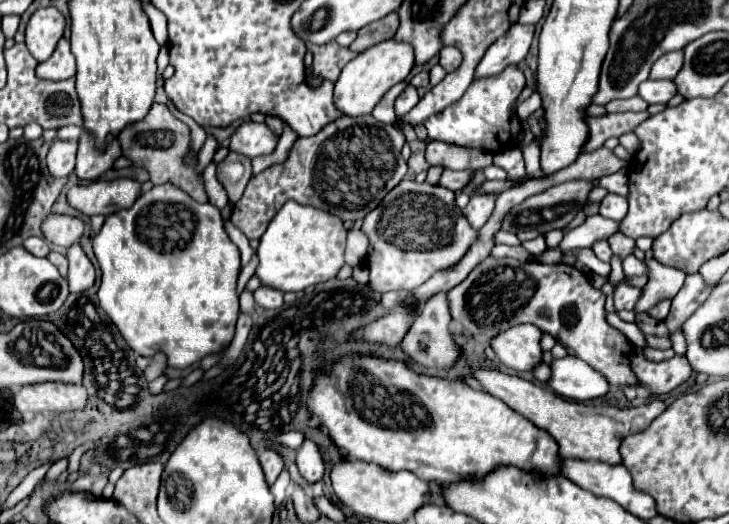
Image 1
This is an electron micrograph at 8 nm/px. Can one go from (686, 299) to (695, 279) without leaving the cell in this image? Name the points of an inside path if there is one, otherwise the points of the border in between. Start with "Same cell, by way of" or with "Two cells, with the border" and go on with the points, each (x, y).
Same cell, by way of (693, 289)

